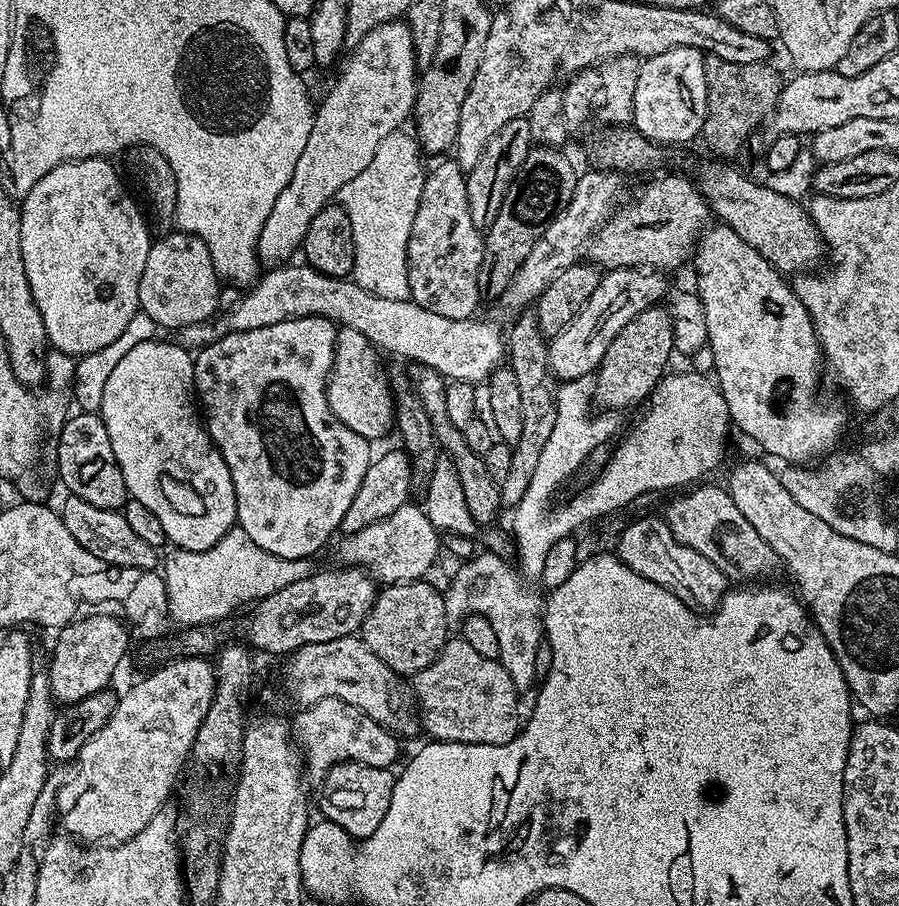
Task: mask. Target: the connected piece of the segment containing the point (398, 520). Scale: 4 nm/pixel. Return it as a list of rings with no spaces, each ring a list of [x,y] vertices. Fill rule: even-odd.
[[[409,502],[398,506],[390,518],[382,518],[357,532],[349,532],[340,544],[340,556],[345,565],[367,570],[385,585],[403,584],[427,577],[436,555],[440,552],[441,533],[431,524],[425,509]]]

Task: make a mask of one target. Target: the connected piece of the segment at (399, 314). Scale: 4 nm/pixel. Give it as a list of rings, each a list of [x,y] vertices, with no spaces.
[[[284,262],[279,266],[267,269],[246,296],[242,297],[238,306],[226,314],[219,313],[214,319],[202,323],[192,323],[180,330],[181,341],[190,348],[201,348],[220,340],[228,333],[249,332],[261,329],[263,326],[274,326],[274,322],[286,322],[303,316],[324,316],[340,328],[358,330],[366,334],[371,344],[376,345],[381,353],[395,354],[408,362],[418,360],[419,365],[433,369],[449,381],[462,380],[473,385],[487,381],[488,377],[501,367],[506,356],[506,336],[492,324],[487,324],[481,318],[459,320],[458,318],[442,318],[442,314],[434,314],[434,310],[426,310],[418,306],[411,298],[395,300],[394,298],[378,298],[378,294],[370,294],[370,290],[362,290],[351,278],[327,276],[312,268],[307,262],[292,264]]]

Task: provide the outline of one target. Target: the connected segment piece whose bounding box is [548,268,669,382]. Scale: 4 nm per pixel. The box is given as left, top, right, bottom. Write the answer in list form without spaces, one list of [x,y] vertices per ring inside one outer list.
[[[613,268],[605,271],[598,282],[598,290],[590,294],[590,302],[582,306],[582,310],[557,336],[551,337],[548,357],[552,367],[552,375],[557,381],[577,380],[583,376],[592,376],[600,367],[606,350],[610,350],[610,342],[622,334],[626,322],[630,322],[642,310],[655,308],[669,291],[668,284],[661,273],[643,268]]]

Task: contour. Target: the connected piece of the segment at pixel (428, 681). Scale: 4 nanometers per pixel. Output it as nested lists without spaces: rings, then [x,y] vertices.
[[[456,638],[449,639],[448,643],[444,645],[444,649],[438,654],[438,658],[434,662],[430,662],[430,666],[426,666],[426,670],[417,672],[415,676],[411,677],[410,684],[412,684],[412,692],[416,695],[416,700],[420,703],[418,707],[419,715],[422,717],[422,728],[429,732],[433,741],[449,740],[450,742],[458,742],[459,744],[505,744],[514,739],[522,727],[522,715],[520,716],[520,700],[518,691],[511,681],[510,674],[506,672],[499,660],[491,656],[483,656],[474,645],[468,640],[456,640]]]

